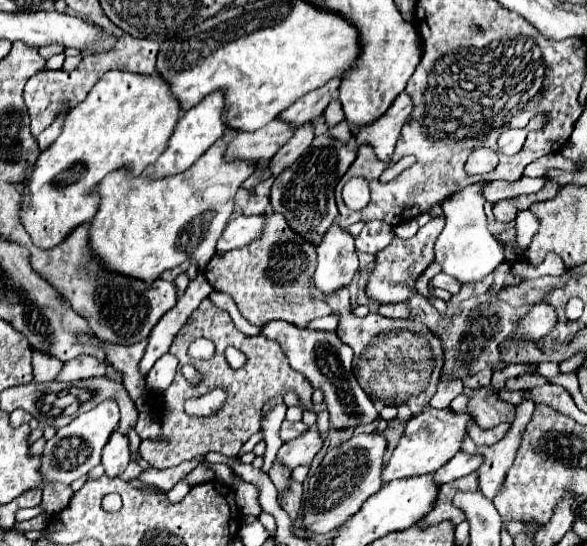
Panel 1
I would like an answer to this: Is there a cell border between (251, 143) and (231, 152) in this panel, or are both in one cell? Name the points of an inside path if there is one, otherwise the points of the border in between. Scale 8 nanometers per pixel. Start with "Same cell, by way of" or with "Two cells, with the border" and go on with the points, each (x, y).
Same cell, by way of (241, 143)

